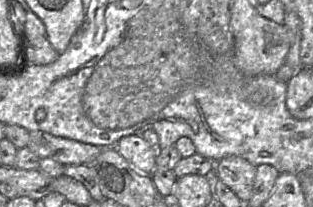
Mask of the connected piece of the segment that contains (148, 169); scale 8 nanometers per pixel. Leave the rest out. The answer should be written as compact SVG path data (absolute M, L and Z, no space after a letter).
M124 136L115 148L140 173L151 175L155 170L157 150L142 136Z

